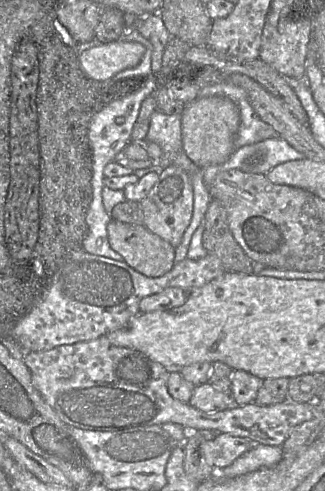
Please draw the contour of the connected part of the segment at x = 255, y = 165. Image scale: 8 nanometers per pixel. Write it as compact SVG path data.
M281 136L259 141L236 149L229 159L220 165L203 169L203 180L211 187L216 176L230 169L239 169L254 174L267 174L275 166L306 157L303 153L290 147Z

